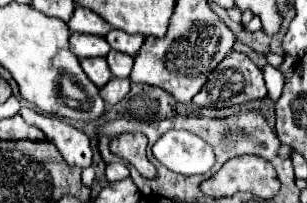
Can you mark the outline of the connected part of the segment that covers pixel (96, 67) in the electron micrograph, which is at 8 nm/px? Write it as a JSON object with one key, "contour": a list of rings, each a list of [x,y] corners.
{"contour":[[[83,58],[81,68],[97,88],[105,86],[111,78],[111,70],[109,70],[105,58]]]}

